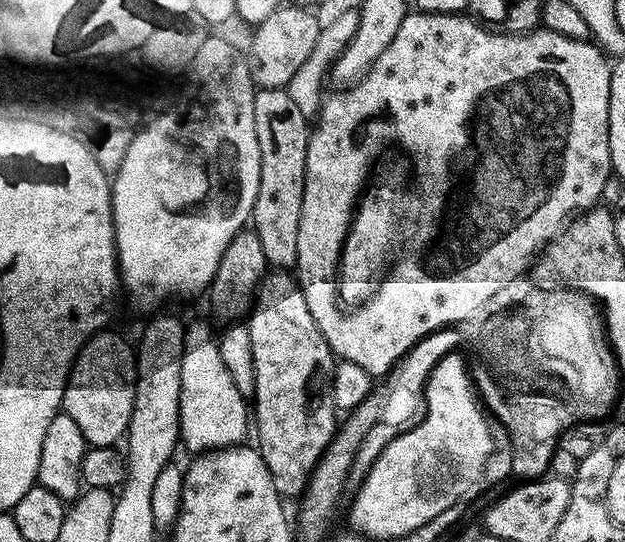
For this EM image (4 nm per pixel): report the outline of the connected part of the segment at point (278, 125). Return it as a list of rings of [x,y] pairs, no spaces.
[[[265,87],[257,90],[254,97],[254,129],[258,133],[260,180],[250,227],[258,233],[258,242],[262,245],[262,253],[266,255],[268,267],[292,269],[298,257],[298,221],[302,217],[310,121],[302,109],[294,105],[287,89]]]

